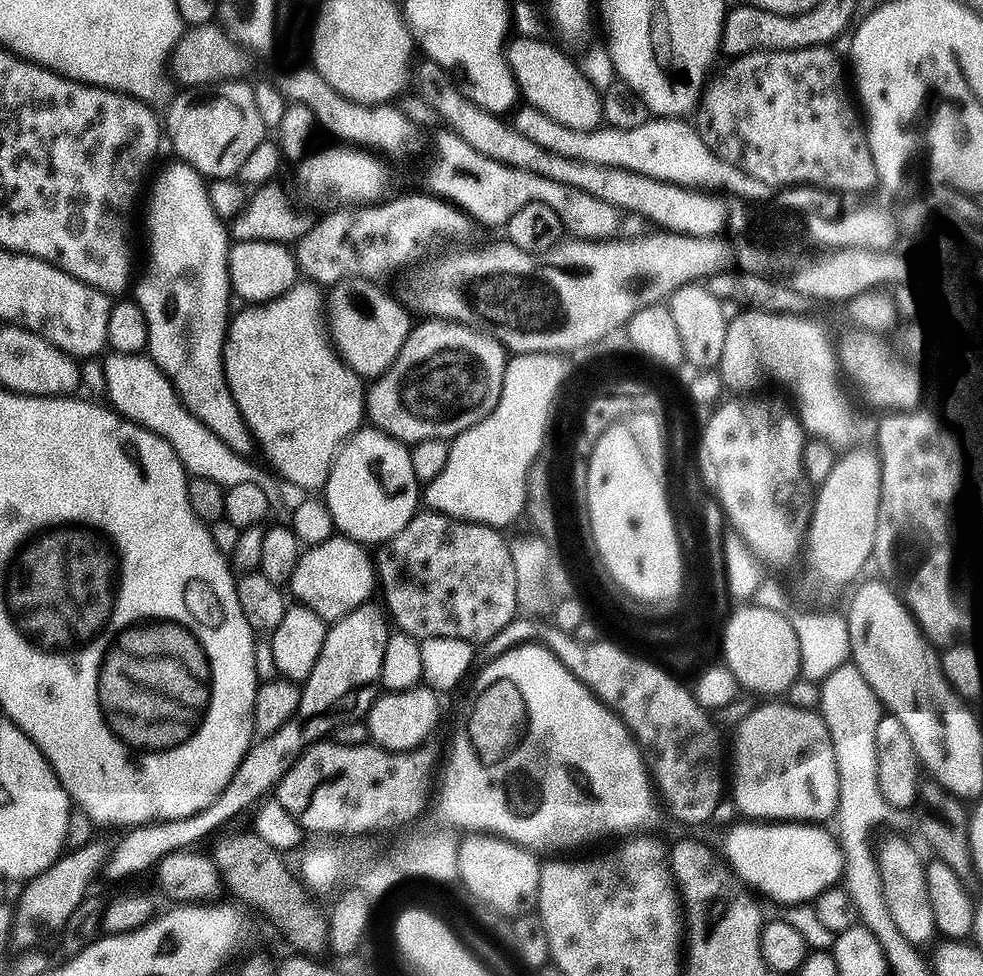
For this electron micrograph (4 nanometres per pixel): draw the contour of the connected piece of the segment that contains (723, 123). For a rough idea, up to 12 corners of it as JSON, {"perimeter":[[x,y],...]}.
{"perimeter":[[735,57],[698,127],[773,186],[877,187],[846,64]]}

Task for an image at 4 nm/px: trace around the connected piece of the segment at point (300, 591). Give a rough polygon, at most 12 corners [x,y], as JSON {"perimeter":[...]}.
{"perimeter":[[343,534],[305,547],[290,589],[326,622],[373,599],[363,544]]}

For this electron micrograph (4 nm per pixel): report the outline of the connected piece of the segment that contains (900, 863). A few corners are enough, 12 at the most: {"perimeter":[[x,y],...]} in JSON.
{"perimeter":[[908,840],[879,841],[890,918],[911,944],[937,935],[925,861]]}

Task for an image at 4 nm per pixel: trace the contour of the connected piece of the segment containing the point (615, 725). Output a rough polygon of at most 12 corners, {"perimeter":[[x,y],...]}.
{"perimeter":[[539,642],[460,704],[446,823],[546,856],[651,822],[645,755]]}

